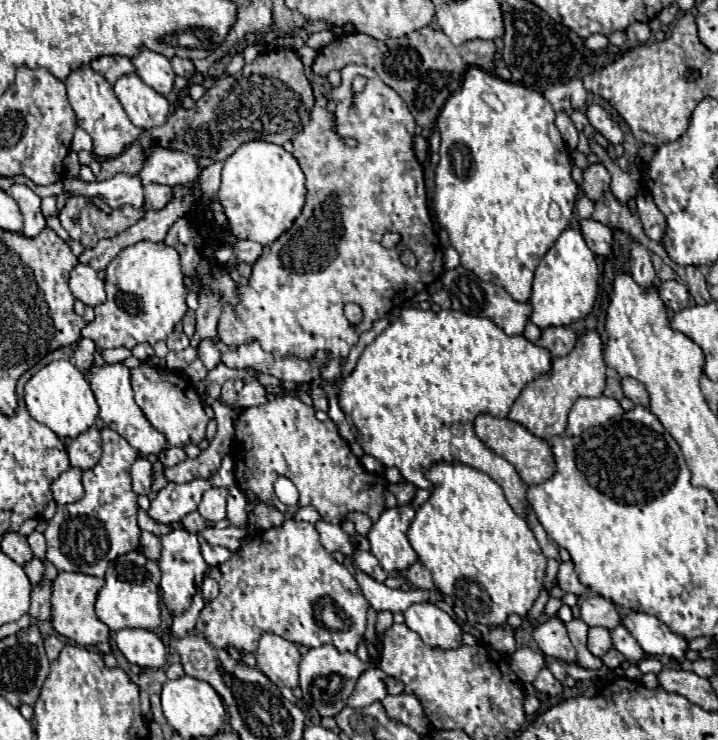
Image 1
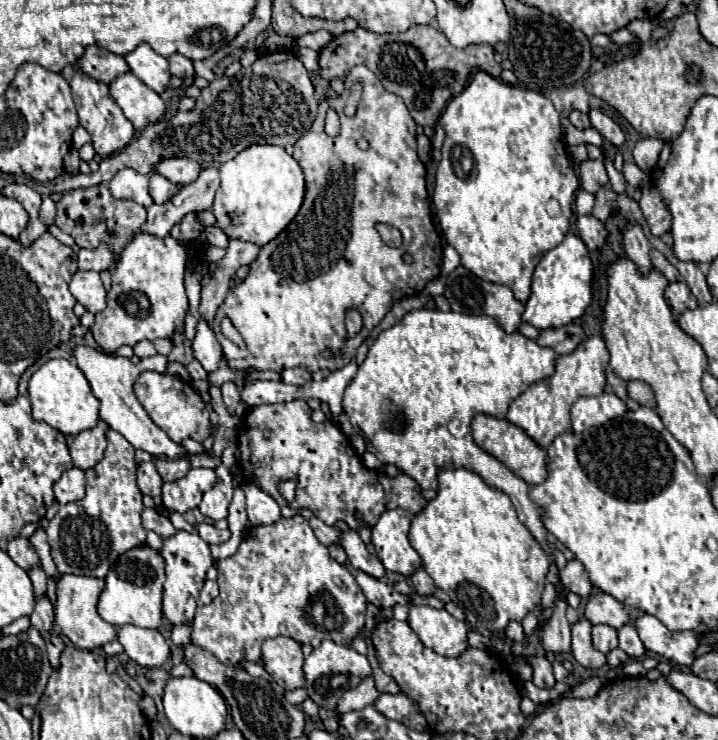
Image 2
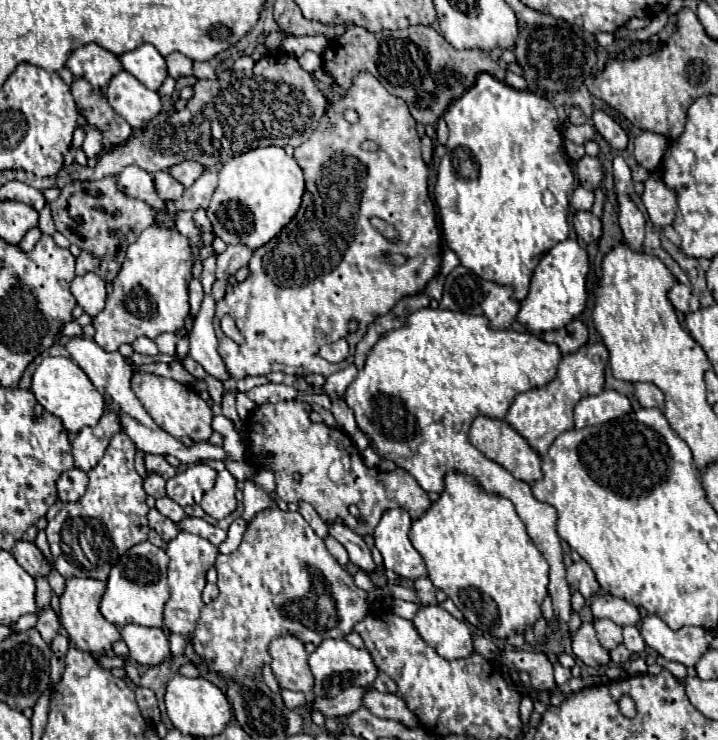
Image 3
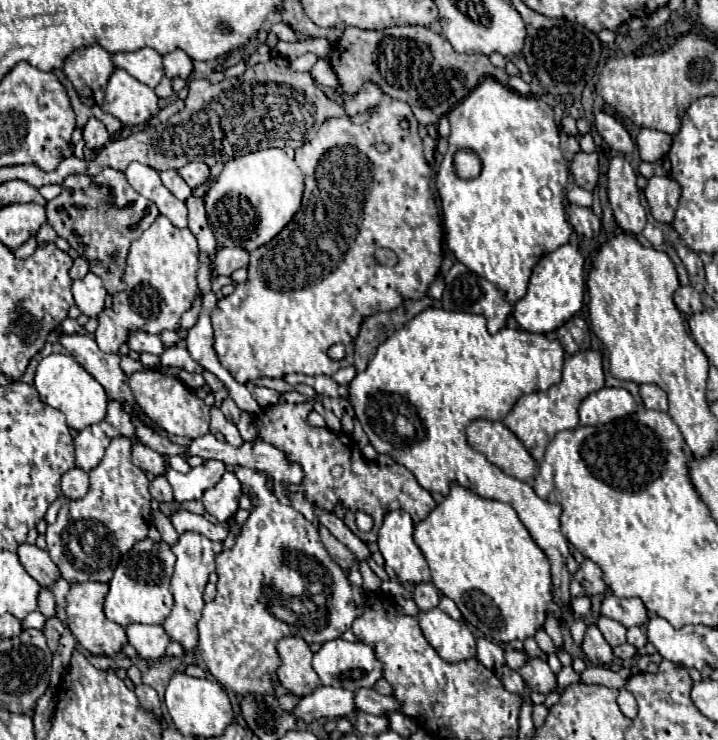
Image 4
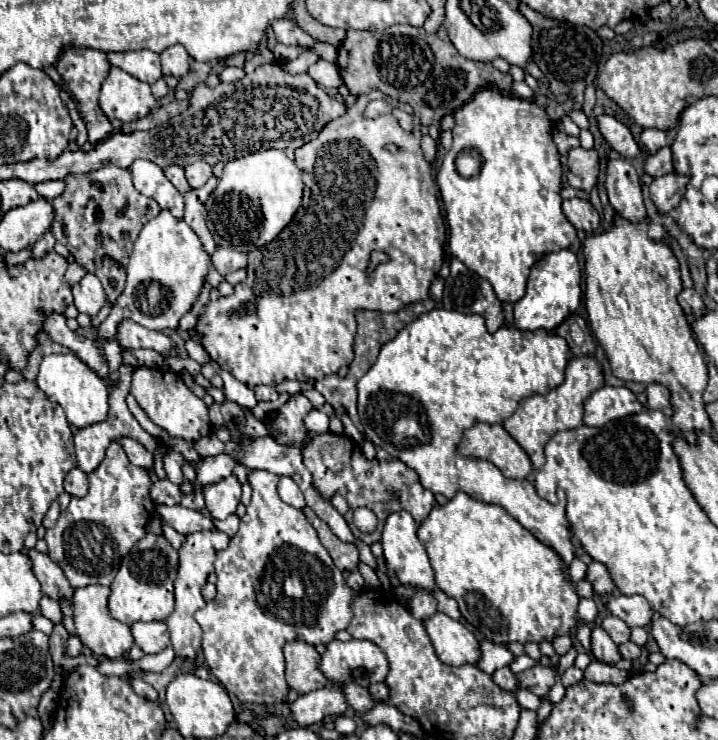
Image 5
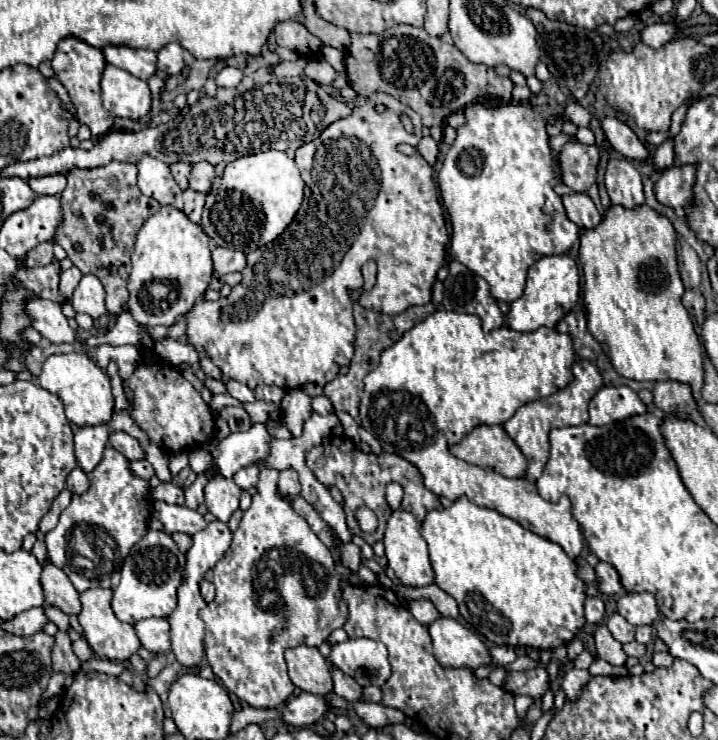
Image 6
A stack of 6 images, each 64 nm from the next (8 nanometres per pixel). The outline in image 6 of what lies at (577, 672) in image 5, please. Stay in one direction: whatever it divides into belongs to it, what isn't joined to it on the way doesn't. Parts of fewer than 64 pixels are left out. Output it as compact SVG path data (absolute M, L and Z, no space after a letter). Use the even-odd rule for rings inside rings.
M572 668L572 670L564 676L564 680L562 680L562 690L564 690L564 694L566 694L566 700L570 700L570 702L578 700L584 684L588 684L590 678L592 678L592 676L590 676L588 670Z

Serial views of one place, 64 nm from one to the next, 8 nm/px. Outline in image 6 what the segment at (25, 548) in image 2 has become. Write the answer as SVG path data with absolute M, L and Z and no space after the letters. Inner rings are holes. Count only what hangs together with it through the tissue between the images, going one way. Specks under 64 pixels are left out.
M52 562L42 564L42 588L46 596L48 606L60 608L64 614L80 614L80 594L76 588L72 588L72 582L68 576L54 566Z

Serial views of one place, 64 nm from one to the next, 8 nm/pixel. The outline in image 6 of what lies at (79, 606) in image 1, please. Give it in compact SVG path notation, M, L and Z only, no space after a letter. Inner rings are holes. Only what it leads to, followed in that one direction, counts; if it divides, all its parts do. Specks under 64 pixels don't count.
M92 588L92 590L82 592L80 600L82 600L82 612L78 614L78 620L84 628L84 636L90 644L90 648L100 658L108 658L108 660L116 660L116 662L130 660L130 656L134 656L140 648L140 640L136 636L136 630L132 624L124 624L114 616L112 606L110 606L112 590L110 588Z

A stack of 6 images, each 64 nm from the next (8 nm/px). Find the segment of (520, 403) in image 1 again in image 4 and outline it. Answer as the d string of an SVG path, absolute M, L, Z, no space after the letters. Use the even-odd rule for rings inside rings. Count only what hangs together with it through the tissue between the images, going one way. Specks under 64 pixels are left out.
M586 350L586 352L578 352L574 356L568 356L566 362L564 362L562 382L552 386L546 392L524 394L522 398L518 398L512 412L504 418L504 426L514 432L514 436L524 444L524 448L536 460L536 464L540 464L544 460L544 452L546 452L546 446L550 444L550 440L558 432L578 426L578 406L580 406L580 402L588 394L598 392L602 386L604 386L604 372L602 372L600 352Z

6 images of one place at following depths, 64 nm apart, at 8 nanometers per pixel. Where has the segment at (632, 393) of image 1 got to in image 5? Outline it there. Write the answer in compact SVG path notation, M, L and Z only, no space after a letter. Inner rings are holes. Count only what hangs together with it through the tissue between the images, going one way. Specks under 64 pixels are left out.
M650 384L648 390L646 390L646 394L648 394L648 406L650 406L652 410L664 412L664 416L668 416L668 420L670 420L674 412L672 412L668 388L662 386L662 384Z

